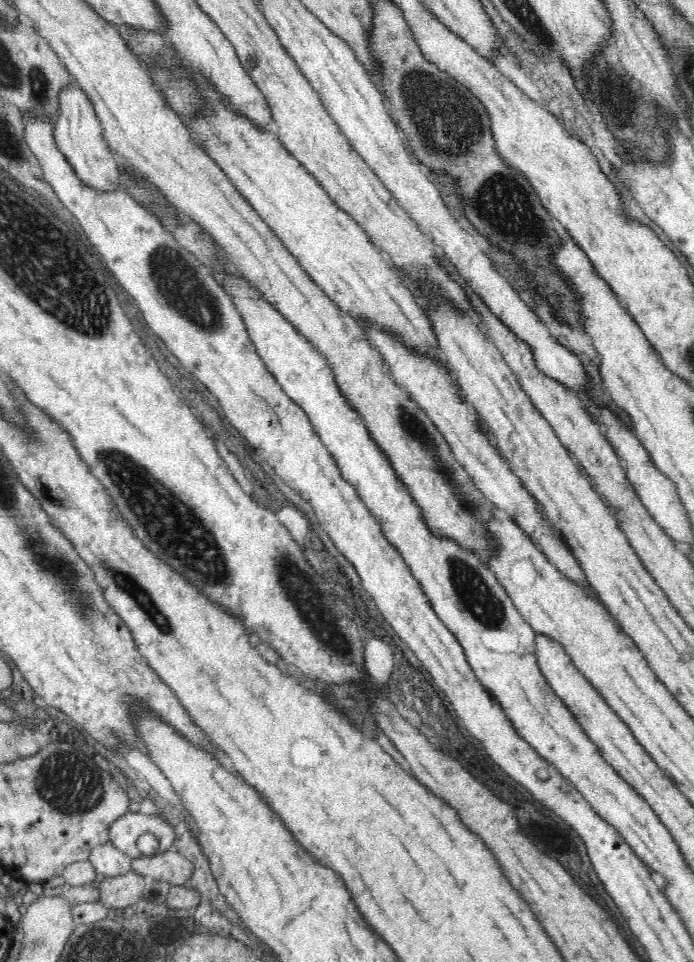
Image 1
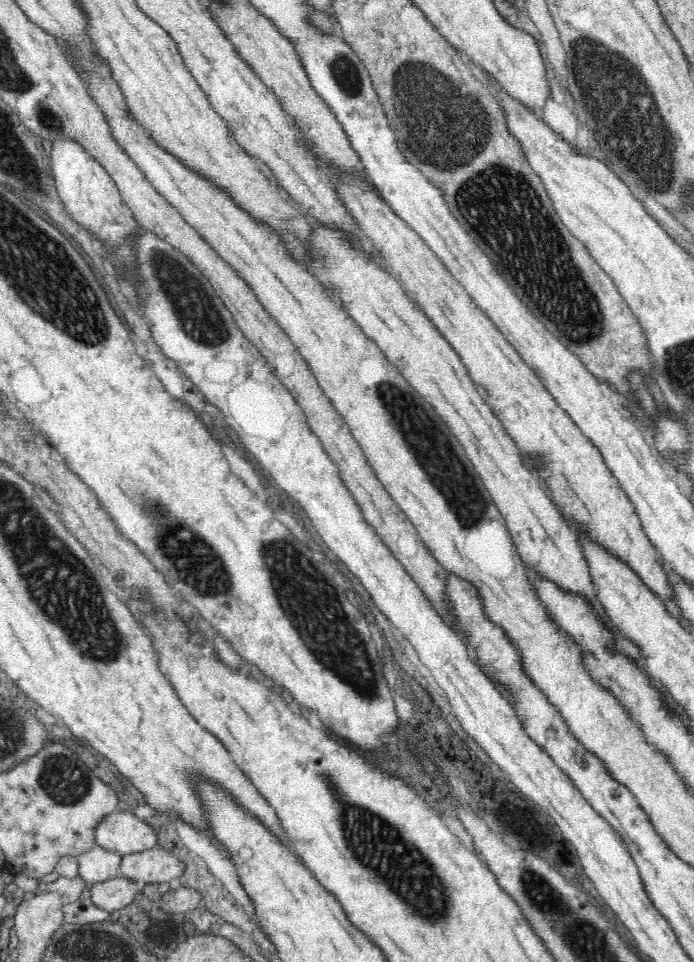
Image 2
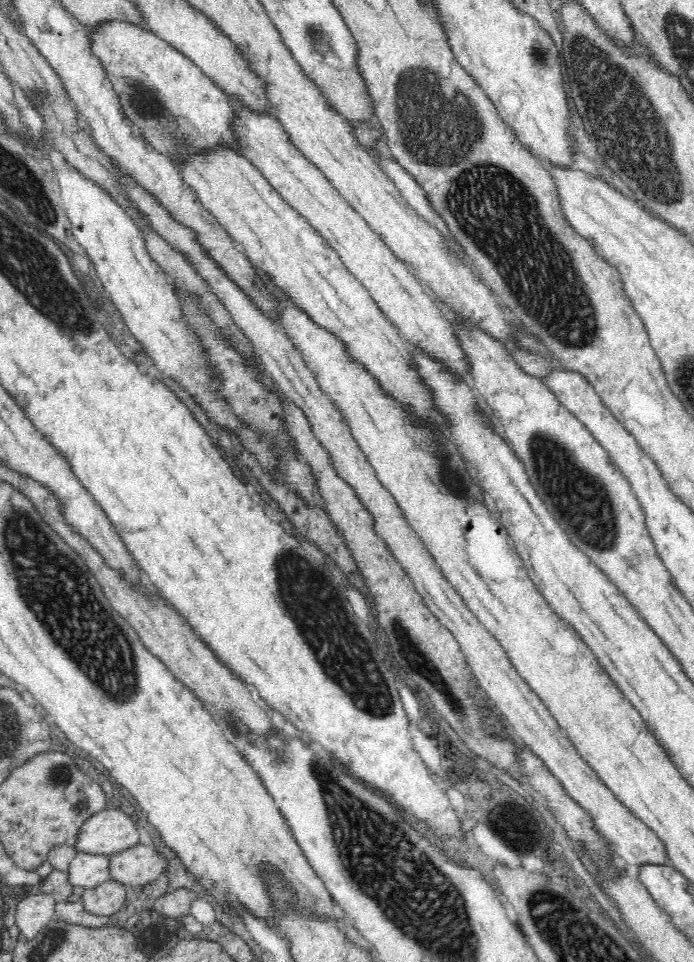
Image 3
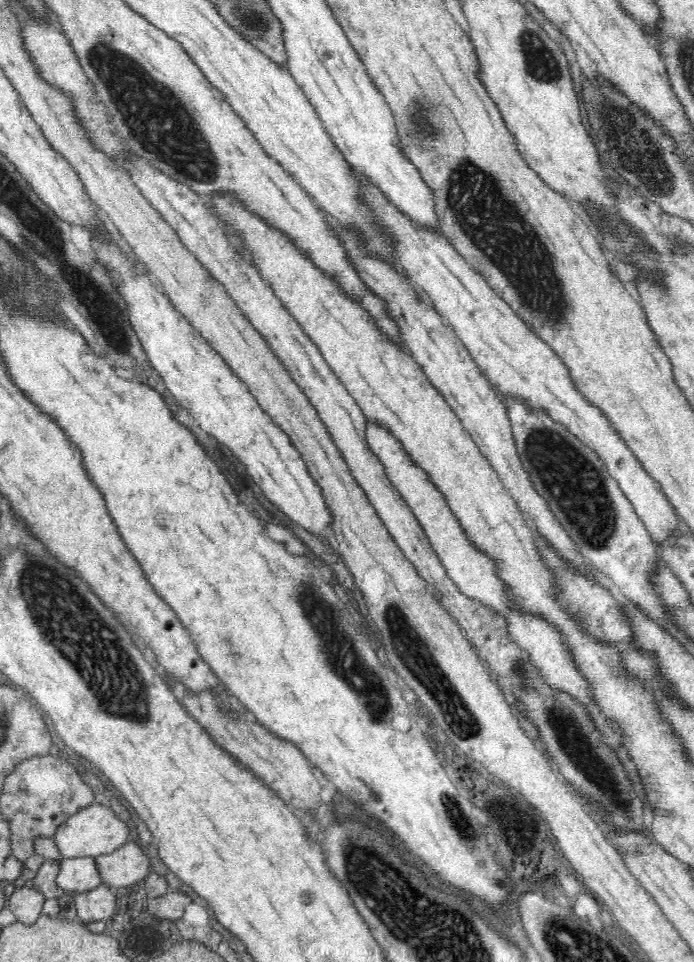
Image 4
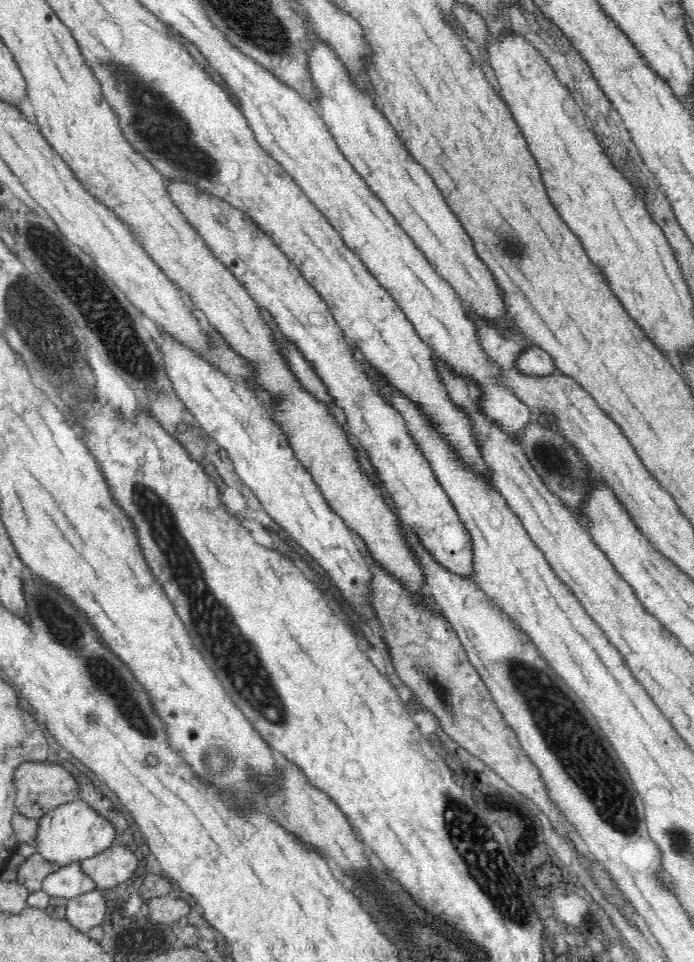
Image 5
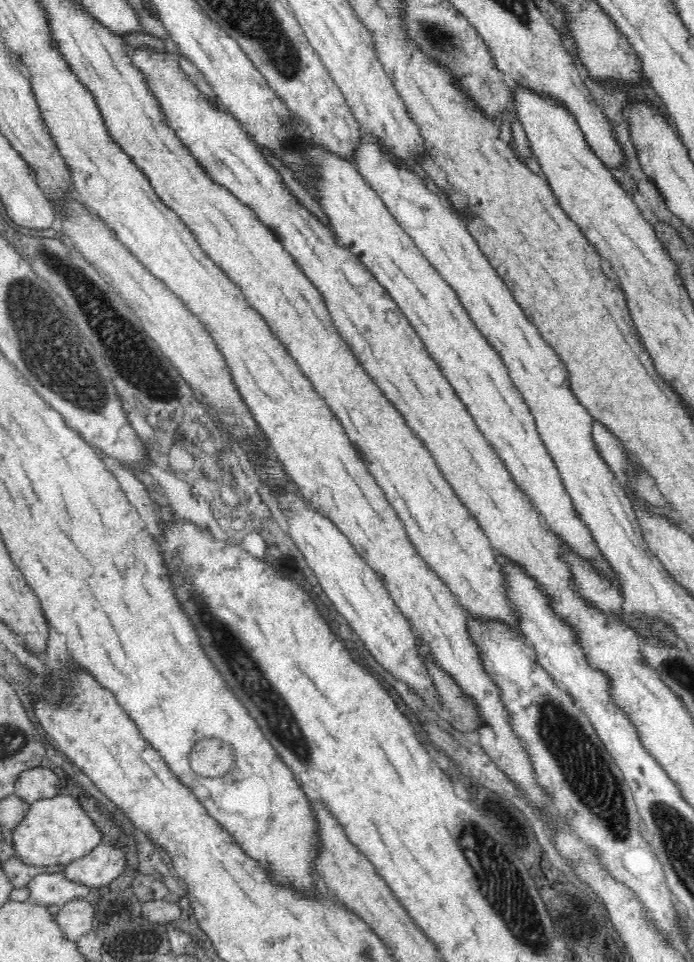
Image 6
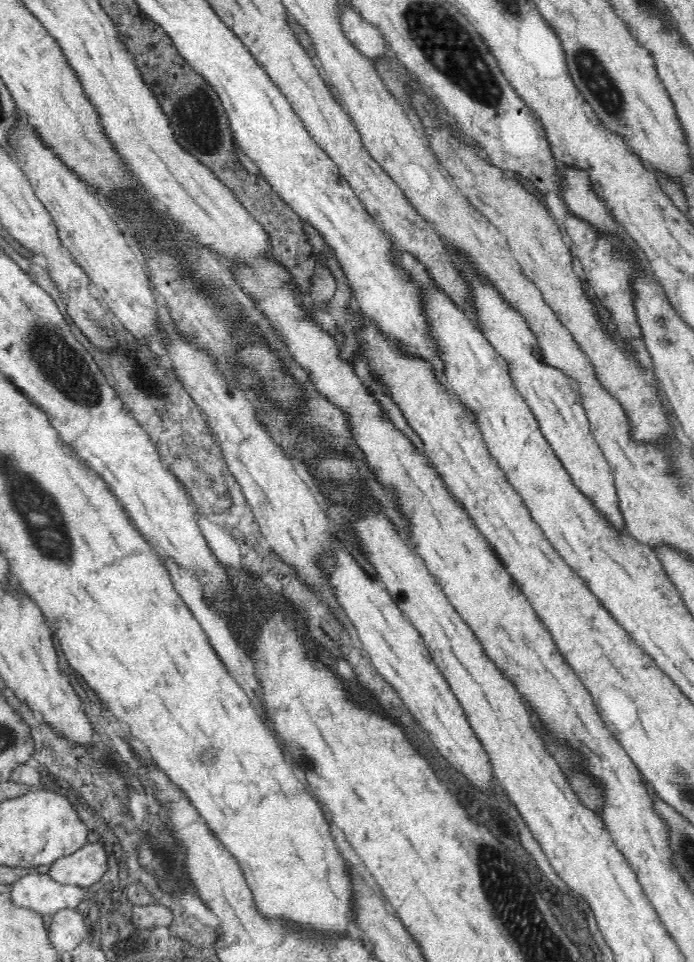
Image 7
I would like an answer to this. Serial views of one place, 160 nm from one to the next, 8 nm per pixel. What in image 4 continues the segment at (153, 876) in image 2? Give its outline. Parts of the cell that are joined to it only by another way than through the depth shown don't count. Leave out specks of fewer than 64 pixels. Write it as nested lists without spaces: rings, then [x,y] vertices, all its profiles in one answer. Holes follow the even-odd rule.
[[[142,840],[125,843],[111,854],[94,858],[104,885],[114,889],[131,886],[150,876],[150,860],[144,854]]]

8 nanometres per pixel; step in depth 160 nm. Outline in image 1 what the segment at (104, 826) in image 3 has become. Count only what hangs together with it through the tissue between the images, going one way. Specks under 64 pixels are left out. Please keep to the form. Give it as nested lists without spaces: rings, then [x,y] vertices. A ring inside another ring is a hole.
[[[129,811],[109,827],[109,843],[134,860],[142,856],[137,846],[140,836],[153,834],[160,843],[157,852],[164,853],[173,848],[176,838],[174,828],[169,823],[160,814],[144,815]]]

